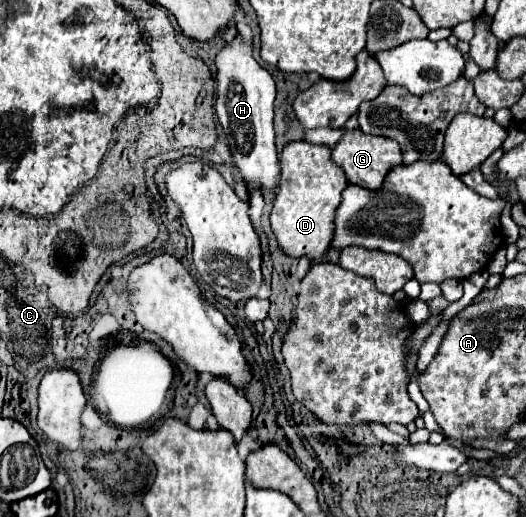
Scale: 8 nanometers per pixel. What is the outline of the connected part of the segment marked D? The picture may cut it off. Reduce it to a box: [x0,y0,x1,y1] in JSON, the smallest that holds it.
[271,140,347,260]

